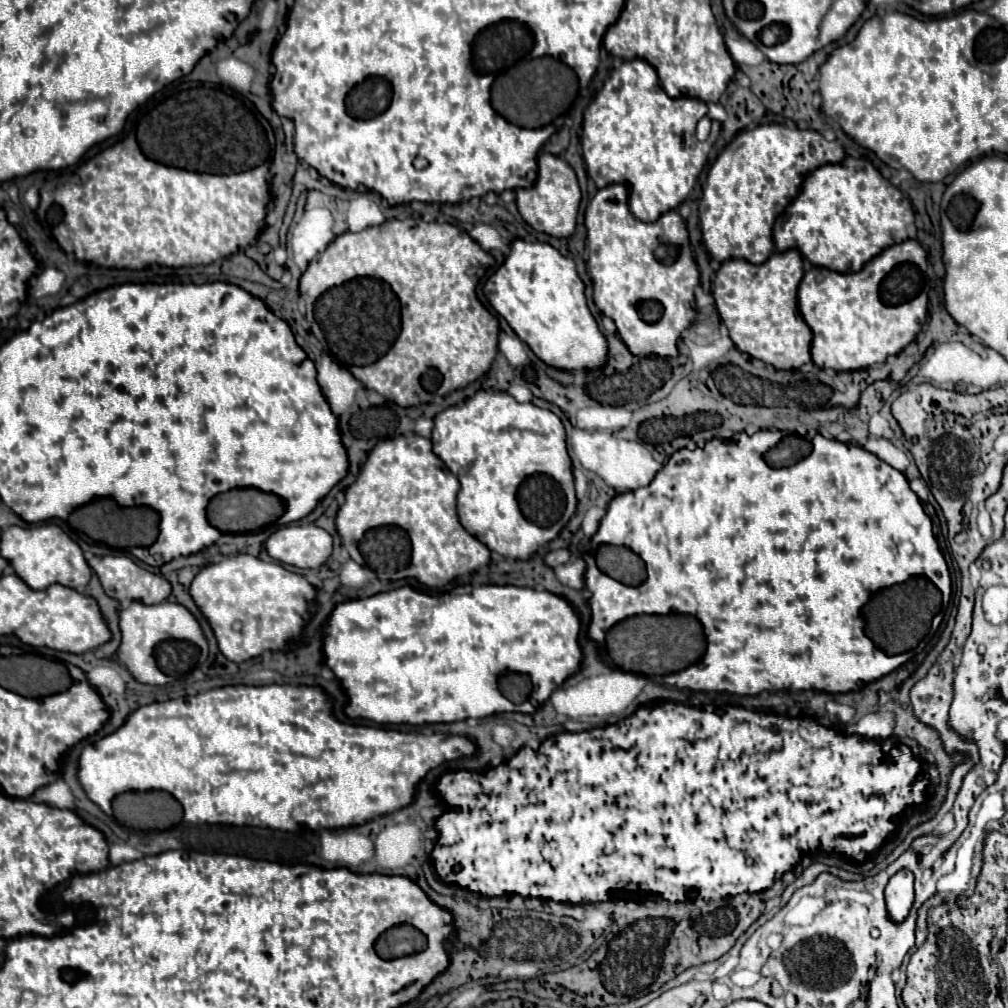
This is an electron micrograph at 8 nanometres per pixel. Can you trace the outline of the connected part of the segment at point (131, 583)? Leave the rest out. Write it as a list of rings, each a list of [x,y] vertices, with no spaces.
[[[125,555],[93,557],[89,561],[89,565],[99,575],[99,581],[101,581],[105,593],[117,601],[133,599],[133,601],[143,601],[145,605],[157,605],[157,603],[163,603],[171,595],[171,583],[163,575],[155,575],[155,573],[139,567],[131,557],[125,557]]]

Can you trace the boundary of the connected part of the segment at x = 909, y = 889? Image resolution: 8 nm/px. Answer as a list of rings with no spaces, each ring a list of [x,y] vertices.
[[[903,869],[889,879],[885,887],[885,903],[889,919],[893,923],[901,923],[903,919],[907,919],[913,905],[913,873]]]

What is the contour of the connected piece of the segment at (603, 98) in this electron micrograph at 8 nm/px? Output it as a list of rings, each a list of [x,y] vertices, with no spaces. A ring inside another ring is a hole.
[[[643,59],[625,61],[619,69],[615,69],[609,79],[605,81],[603,89],[595,97],[595,101],[585,109],[583,117],[583,135],[581,135],[581,149],[587,163],[587,173],[595,181],[595,185],[607,187],[609,183],[625,183],[629,185],[629,207],[633,215],[641,221],[657,221],[663,213],[677,209],[683,199],[691,193],[713,143],[719,137],[721,123],[713,121],[711,135],[707,141],[699,141],[695,137],[697,121],[707,115],[707,105],[697,99],[669,97],[659,83],[657,71]]]

